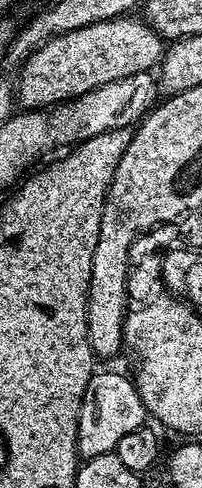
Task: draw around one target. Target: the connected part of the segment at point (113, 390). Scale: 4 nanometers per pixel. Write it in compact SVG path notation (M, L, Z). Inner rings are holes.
M94 372L89 378L85 394L81 400L81 418L77 420L77 451L82 458L103 455L116 450L119 439L130 431L135 431L140 425L146 424L147 414L143 407L143 399L139 399L139 391L132 380L129 381L121 373Z

